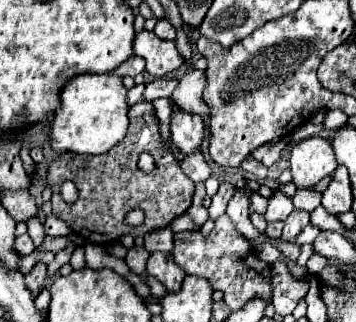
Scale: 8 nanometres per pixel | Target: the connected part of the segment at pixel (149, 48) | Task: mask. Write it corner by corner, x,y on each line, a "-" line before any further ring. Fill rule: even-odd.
140,31
134,37
134,55
146,61
146,71
154,77
164,77
182,65
174,41
158,39
152,31

